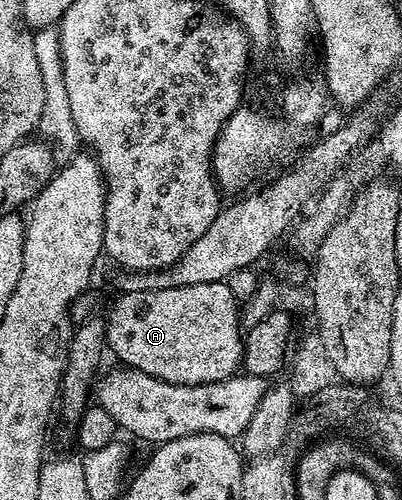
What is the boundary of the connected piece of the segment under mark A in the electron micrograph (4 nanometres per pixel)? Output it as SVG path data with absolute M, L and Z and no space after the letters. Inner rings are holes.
M223 281L204 282L200 286L176 286L172 290L156 290L155 292L124 292L117 297L119 300L110 308L110 316L106 321L106 342L109 351L119 356L121 363L127 368L134 368L138 372L148 374L152 378L161 378L164 382L173 384L207 384L235 375L242 362L242 345L244 343L244 324L238 321L238 308L240 302L232 294L232 290Z

